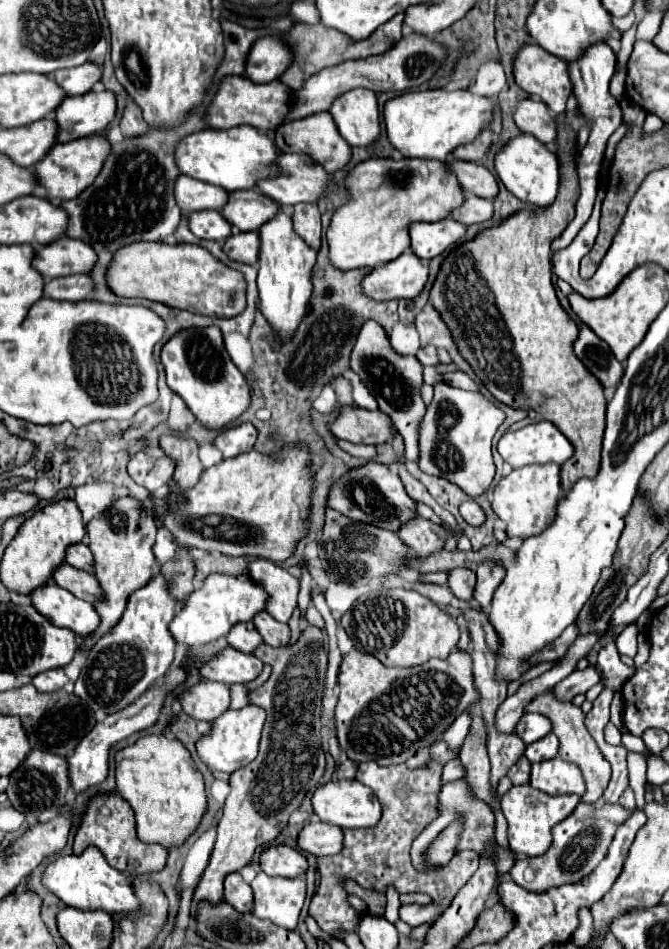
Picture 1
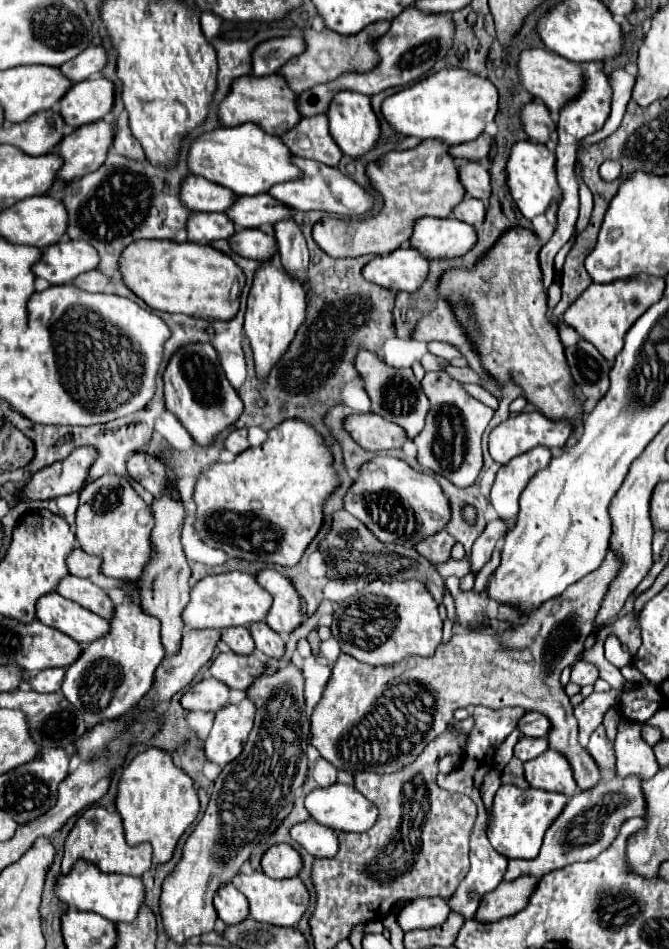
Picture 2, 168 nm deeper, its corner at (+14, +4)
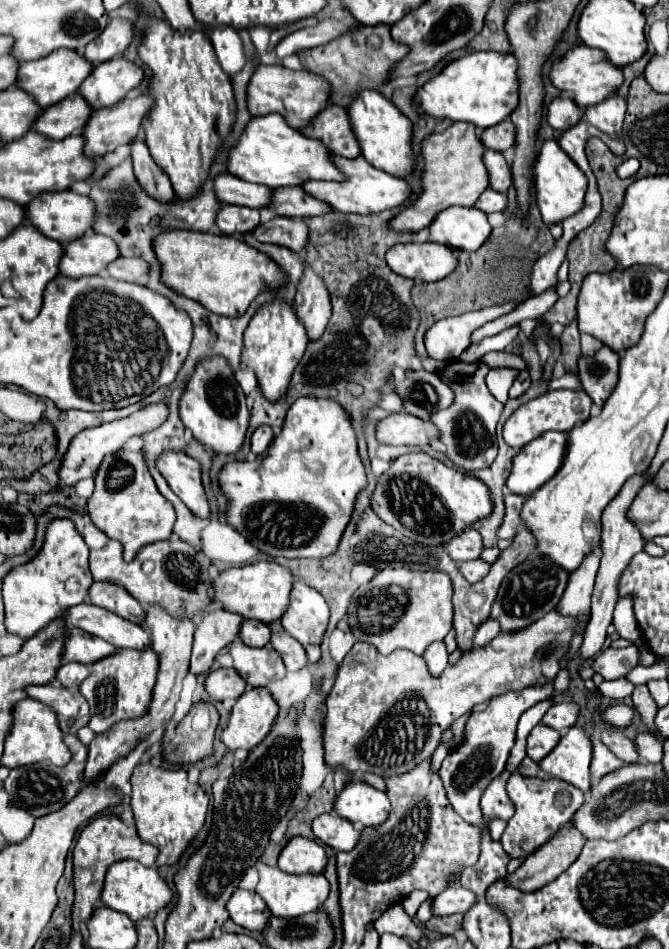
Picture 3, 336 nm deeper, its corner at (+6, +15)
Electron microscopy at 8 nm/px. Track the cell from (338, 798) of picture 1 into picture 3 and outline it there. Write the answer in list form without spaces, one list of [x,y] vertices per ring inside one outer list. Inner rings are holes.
[[[352,780],[350,784],[346,784],[346,788],[336,798],[336,808],[334,810],[350,822],[360,822],[362,826],[380,826],[390,814],[390,800],[384,792],[372,788],[370,784],[366,784],[362,780]]]

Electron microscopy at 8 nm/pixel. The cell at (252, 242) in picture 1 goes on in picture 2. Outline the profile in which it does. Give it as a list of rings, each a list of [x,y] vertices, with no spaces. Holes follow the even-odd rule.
[[[242,229],[228,239],[228,245],[240,257],[254,261],[264,261],[276,255],[276,239],[260,229]]]

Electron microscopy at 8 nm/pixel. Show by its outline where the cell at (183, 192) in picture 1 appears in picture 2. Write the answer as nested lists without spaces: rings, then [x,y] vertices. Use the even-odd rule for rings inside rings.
[[[188,175],[180,187],[180,201],[190,211],[226,211],[236,195],[224,187],[196,175]]]

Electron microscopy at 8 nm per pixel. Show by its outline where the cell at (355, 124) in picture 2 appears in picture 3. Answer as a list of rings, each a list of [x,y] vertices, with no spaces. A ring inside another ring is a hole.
[[[364,90],[348,110],[354,134],[360,142],[362,156],[376,168],[406,178],[416,168],[416,158],[412,152],[412,122],[382,94]]]

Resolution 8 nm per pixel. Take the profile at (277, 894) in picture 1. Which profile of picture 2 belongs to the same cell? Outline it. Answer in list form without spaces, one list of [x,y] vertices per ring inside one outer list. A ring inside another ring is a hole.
[[[252,871],[248,875],[238,873],[234,879],[234,885],[246,895],[246,899],[250,903],[250,917],[256,921],[262,921],[262,923],[292,927],[294,923],[298,923],[298,919],[308,909],[310,895],[300,879],[272,879],[262,871]]]

